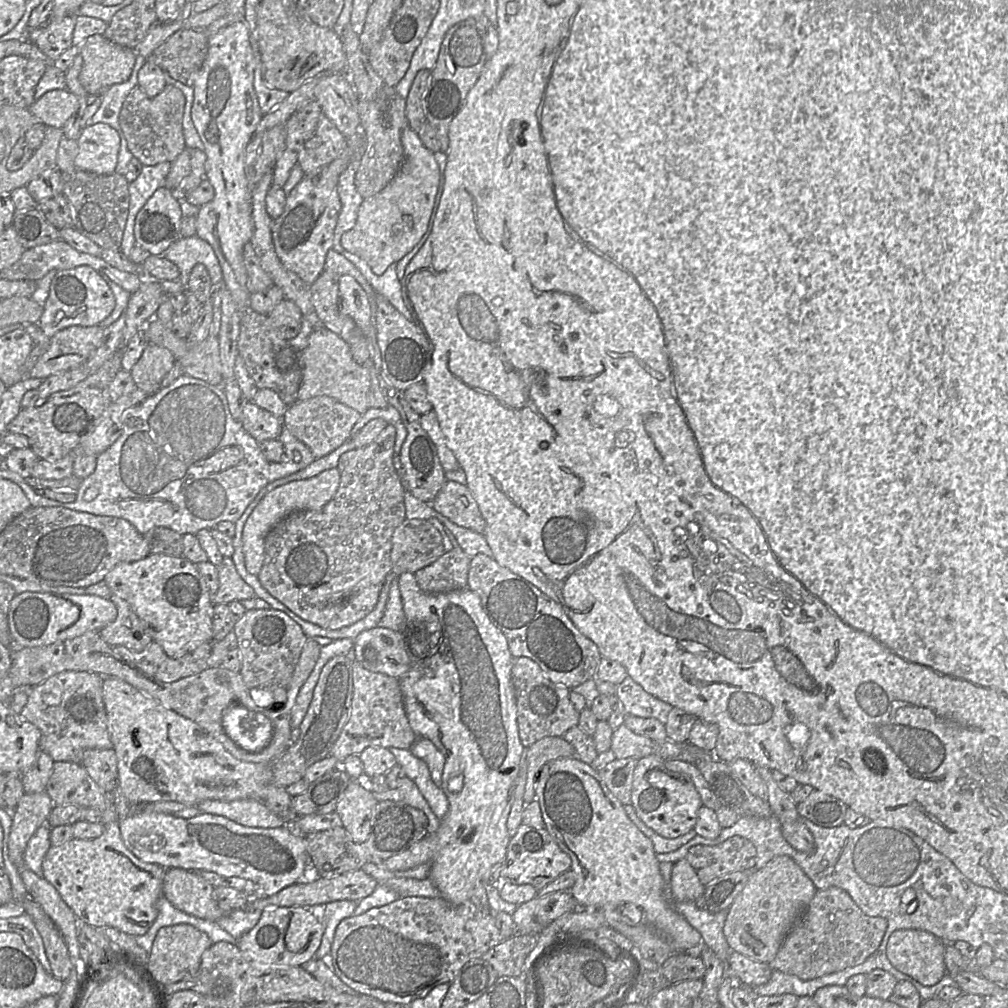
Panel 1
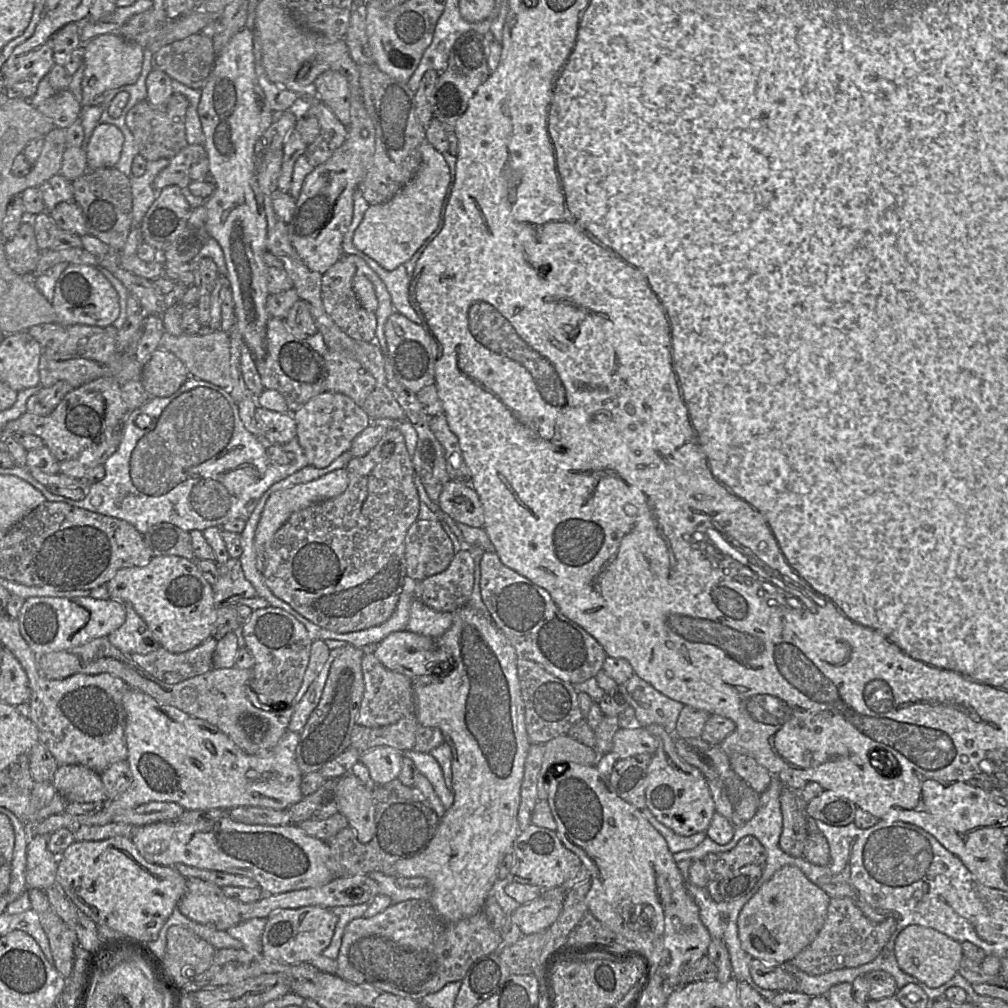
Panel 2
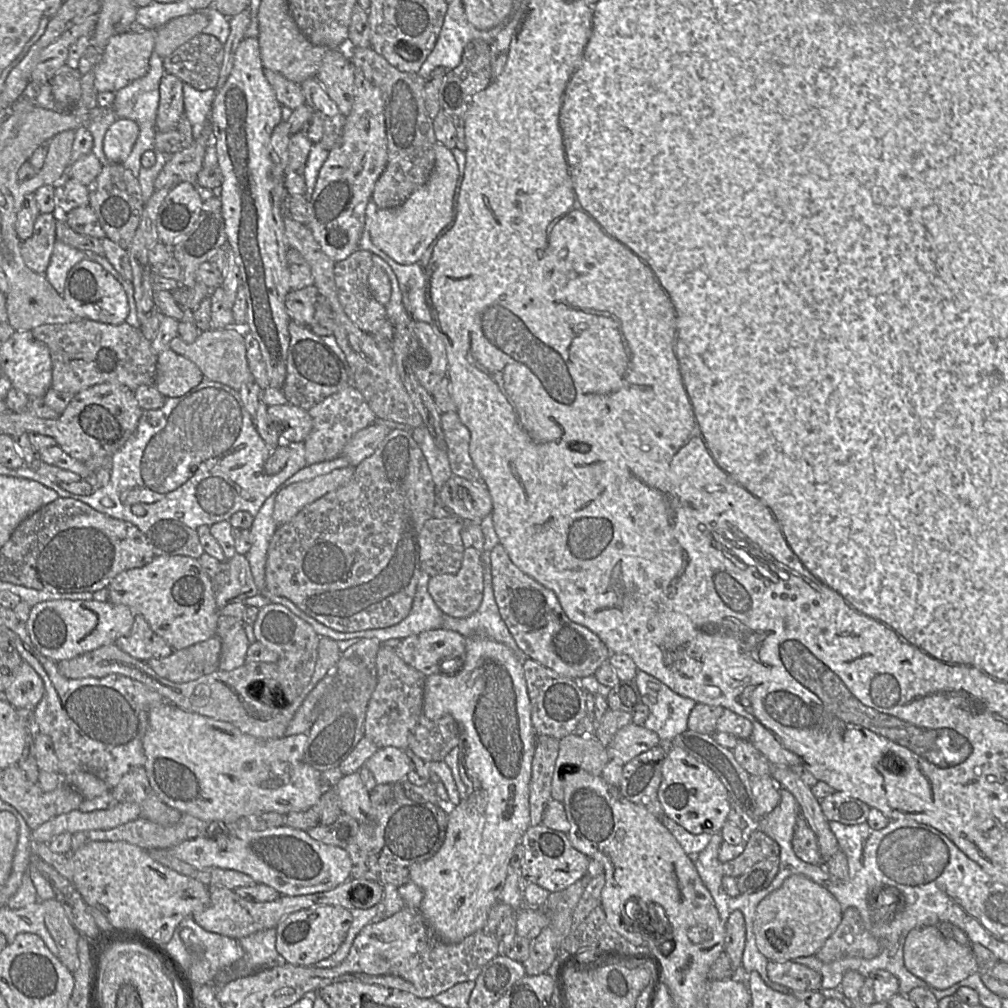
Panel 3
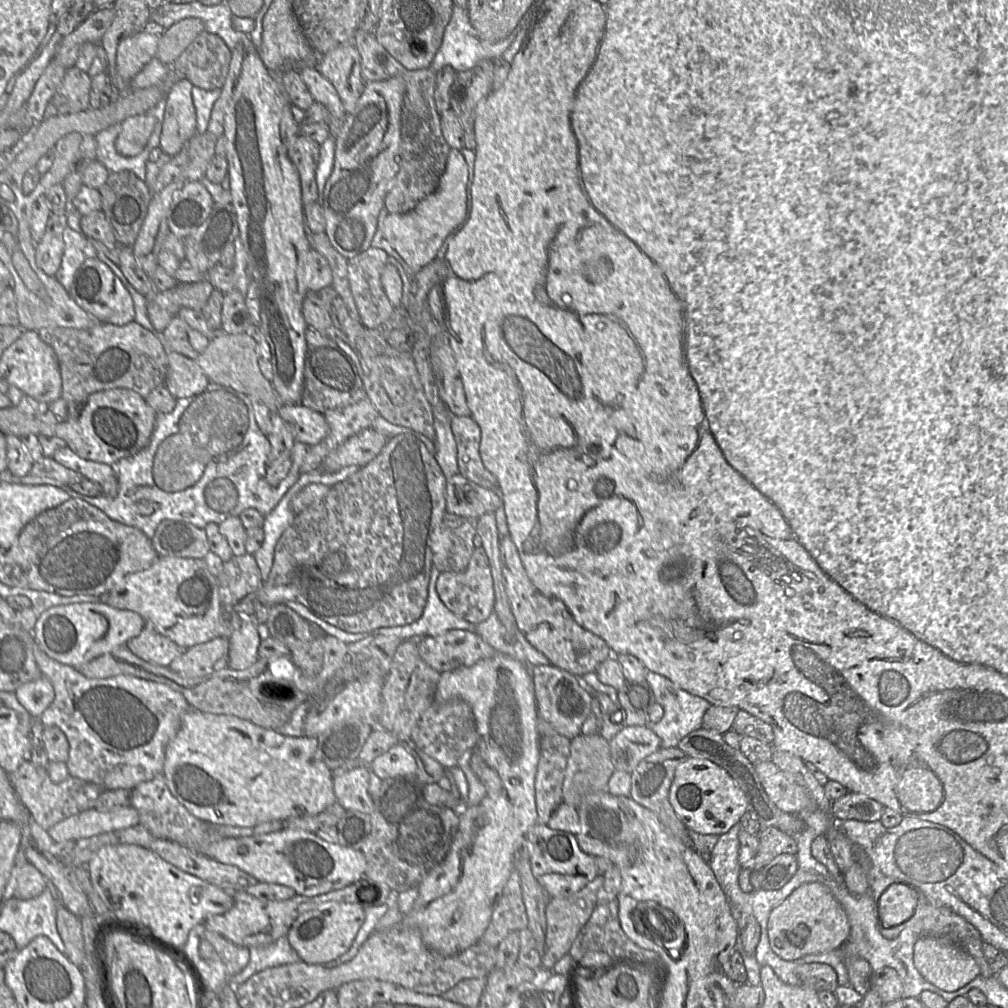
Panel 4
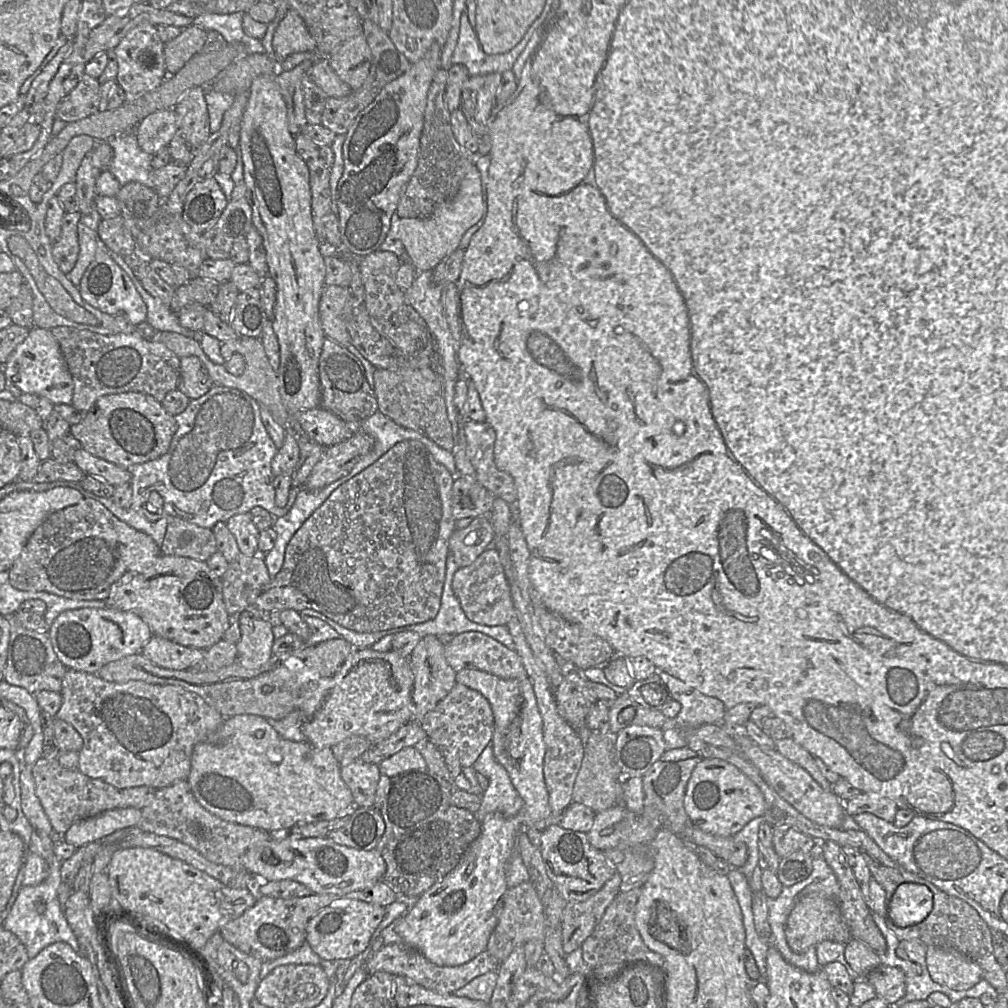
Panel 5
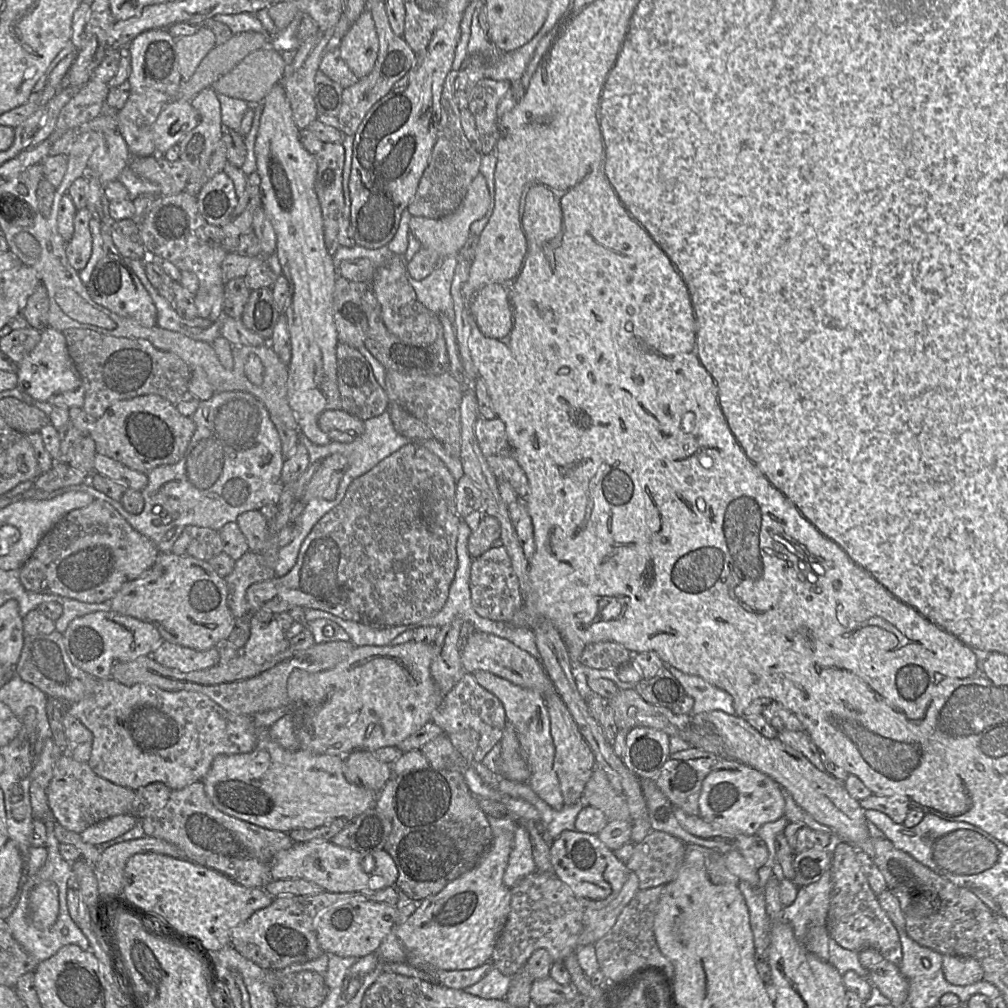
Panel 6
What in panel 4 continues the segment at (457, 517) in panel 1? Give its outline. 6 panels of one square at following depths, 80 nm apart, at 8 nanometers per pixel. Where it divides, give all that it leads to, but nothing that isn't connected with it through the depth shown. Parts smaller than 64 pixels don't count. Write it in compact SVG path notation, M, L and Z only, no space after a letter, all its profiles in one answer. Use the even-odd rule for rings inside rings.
M460 473L447 479L445 496L447 512L470 521L493 513L502 505L498 492L483 488Z

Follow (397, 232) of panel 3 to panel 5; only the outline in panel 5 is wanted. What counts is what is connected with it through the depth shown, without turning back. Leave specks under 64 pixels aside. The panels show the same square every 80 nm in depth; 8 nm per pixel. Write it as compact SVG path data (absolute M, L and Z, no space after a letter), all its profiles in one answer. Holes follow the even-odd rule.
M471 167L463 178L459 191L448 203L437 209L432 215L420 218L399 218L398 233L409 262L418 271L433 270L443 259L451 255L460 245L467 230L484 218L486 202L484 185L480 171Z

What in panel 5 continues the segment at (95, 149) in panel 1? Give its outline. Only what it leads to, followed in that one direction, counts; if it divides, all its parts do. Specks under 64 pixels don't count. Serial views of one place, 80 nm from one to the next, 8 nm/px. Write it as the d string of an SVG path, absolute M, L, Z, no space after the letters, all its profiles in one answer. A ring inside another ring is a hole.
M173 108L164 109L146 116L135 126L134 134L141 150L155 155L161 148L167 147L177 131L177 116Z

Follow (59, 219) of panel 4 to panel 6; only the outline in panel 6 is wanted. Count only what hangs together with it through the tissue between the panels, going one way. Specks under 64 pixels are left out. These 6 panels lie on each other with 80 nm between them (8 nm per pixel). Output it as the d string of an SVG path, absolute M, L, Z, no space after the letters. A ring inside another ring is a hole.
M86 208L78 209L74 217L74 233L66 244L66 256L70 265L77 271L83 269L92 254L90 222L94 219Z

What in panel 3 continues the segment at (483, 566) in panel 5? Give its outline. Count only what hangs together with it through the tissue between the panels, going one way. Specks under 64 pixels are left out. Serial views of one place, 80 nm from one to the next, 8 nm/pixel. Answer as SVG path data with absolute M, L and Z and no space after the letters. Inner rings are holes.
M472 547L463 552L462 565L456 574L431 577L428 592L446 615L462 618L475 613L483 600L483 571L479 551Z

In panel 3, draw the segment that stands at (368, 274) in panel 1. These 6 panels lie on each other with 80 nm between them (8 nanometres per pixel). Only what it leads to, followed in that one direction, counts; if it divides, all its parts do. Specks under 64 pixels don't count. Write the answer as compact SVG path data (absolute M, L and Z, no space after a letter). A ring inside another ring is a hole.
M363 232L359 247L368 250L389 265L395 274L405 310L411 318L419 322L427 322L425 318L425 273L434 246L430 246L422 258L409 265L400 265L389 258L383 251L377 248L370 239L368 232Z

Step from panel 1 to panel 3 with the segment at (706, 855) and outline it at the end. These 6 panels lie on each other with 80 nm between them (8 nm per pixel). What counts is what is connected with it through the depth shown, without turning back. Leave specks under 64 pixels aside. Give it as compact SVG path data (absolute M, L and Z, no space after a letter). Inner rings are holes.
M754 830L748 837L743 852L735 859L723 863L722 887L731 897L740 894L737 880L746 870L767 859L779 857L780 847L776 841L760 830Z

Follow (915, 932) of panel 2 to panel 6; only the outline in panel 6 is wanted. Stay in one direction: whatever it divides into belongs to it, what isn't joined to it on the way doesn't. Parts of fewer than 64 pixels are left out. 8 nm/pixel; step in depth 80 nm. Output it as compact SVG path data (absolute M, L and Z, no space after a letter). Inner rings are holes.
M943 955L942 970L945 979L953 985L971 985L983 979L983 968L971 957Z

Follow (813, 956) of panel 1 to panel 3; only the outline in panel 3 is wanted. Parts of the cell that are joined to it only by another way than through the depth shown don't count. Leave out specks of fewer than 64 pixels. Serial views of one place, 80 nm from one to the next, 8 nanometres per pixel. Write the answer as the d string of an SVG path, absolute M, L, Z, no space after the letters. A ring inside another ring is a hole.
M854 907L842 911L842 919L834 933L815 954L824 963L849 957L872 959L881 952L881 944L865 927Z

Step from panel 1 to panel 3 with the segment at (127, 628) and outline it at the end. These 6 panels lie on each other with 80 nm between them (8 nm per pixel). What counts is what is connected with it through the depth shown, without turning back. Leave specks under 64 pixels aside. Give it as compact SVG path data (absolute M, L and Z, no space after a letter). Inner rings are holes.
M137 613L130 633L118 638L114 644L143 662L167 657L174 651L162 637L151 629L145 618Z

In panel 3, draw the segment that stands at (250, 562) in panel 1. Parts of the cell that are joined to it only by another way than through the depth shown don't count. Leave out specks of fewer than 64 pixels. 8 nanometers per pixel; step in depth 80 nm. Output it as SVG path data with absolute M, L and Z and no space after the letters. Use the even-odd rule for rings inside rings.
M350 466L282 489L275 499L273 510L275 522L278 526L286 524L306 506L346 485L353 473L354 468Z

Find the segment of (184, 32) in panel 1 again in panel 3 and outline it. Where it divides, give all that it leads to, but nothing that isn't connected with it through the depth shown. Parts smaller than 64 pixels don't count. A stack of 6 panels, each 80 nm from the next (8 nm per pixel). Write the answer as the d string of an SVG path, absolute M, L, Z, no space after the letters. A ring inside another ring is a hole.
M202 32L162 58L162 63L166 73L203 91L217 87L223 60L223 44Z

